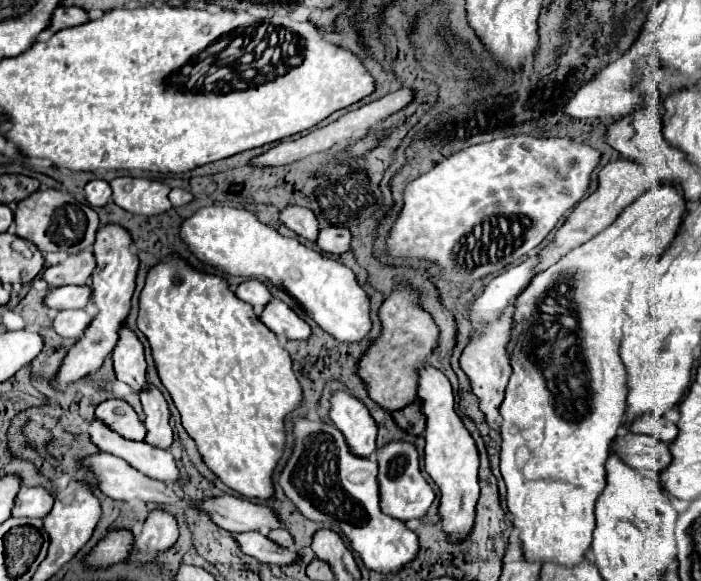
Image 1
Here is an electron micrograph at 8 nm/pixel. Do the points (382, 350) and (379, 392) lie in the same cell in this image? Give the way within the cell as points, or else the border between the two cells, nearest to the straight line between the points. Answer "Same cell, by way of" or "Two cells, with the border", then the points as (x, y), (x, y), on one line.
Same cell, by way of (389, 364)

